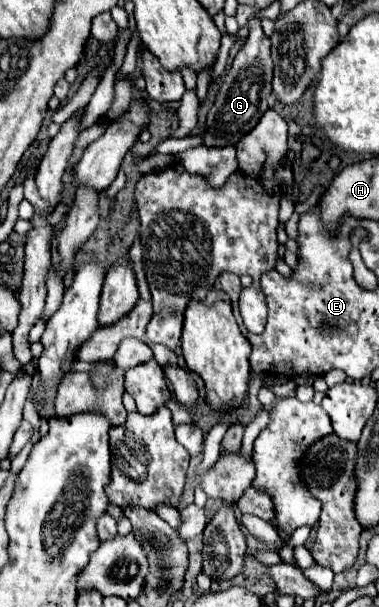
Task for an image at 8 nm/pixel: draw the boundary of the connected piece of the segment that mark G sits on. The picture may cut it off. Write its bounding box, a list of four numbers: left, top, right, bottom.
[202,16,272,148]

